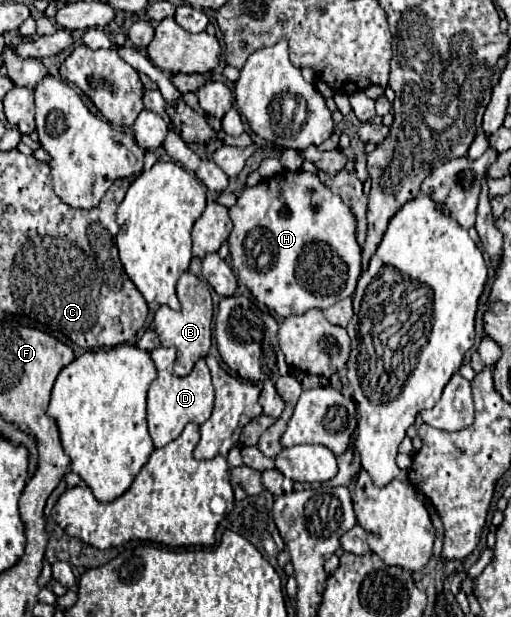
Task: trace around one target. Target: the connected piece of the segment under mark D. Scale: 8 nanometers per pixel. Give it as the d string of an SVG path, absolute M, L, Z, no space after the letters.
M159 347L151 351L151 359L157 367L157 379L149 387L147 393L147 423L149 423L149 433L153 439L155 447L163 447L169 441L177 439L179 433L187 423L205 423L213 411L213 385L211 385L211 375L209 367L205 365L203 359L199 359L193 367L193 371L187 377L175 377L173 375L173 361L175 361L175 351L173 347L165 349Z

